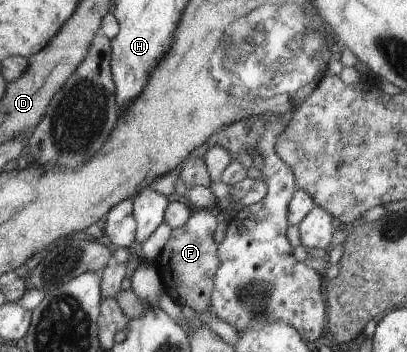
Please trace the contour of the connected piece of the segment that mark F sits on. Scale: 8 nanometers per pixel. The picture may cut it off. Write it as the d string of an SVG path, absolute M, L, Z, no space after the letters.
M192 209L190 218L182 226L171 230L170 238L166 240L154 263L168 298L178 306L188 306L195 315L210 306L214 274L218 266L217 245L213 241L213 234L219 219L219 216L214 216L206 209Z

